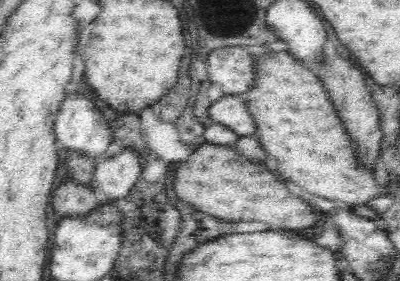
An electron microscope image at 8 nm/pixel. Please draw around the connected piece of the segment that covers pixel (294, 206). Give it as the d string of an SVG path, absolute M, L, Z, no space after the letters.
M204 143L198 148L193 149L192 153L190 153L190 155L188 155L184 161L174 162L174 183L172 183L172 186L174 186L174 191L176 192L175 196L180 199L180 202L186 202L186 205L190 205L192 209L202 211L204 215L210 215L210 217L216 217L216 219L224 219L224 221L248 221L248 223L264 223L264 225L268 227L268 231L286 231L292 233L302 231L308 227L312 227L312 225L314 225L314 223L316 223L316 221L318 221L318 219L321 217L319 210L316 211L316 209L310 208L310 206L308 206L308 202L292 194L286 188L286 186L280 182L280 178L274 175L274 171L270 171L270 169L264 164L256 164L256 162L242 158L242 156L236 150L223 147L222 145Z

